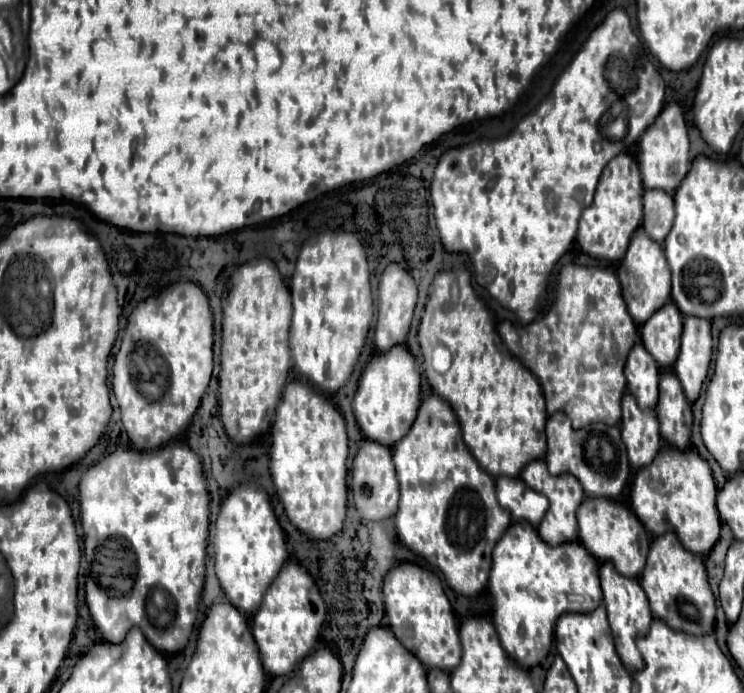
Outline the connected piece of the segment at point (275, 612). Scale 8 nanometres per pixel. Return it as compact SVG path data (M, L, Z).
M286 563L276 577L276 583L264 595L264 603L252 621L252 635L260 649L264 671L272 677L288 675L312 651L318 631L326 619L326 607L316 583L298 563Z

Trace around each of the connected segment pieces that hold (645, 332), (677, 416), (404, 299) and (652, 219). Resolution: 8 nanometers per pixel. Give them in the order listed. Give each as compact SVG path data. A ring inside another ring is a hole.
M674 303L658 309L642 327L640 337L646 351L654 357L660 369L672 369L680 353L682 315Z
M670 371L660 375L660 399L656 405L656 417L660 421L660 435L672 447L686 451L690 447L692 433L692 407L682 393L678 377Z
M390 263L386 271L382 273L380 285L378 285L378 323L376 323L376 333L374 333L374 343L380 353L390 351L396 345L404 345L408 337L408 329L412 323L416 307L416 285L414 279L404 271L402 265Z
M646 191L644 193L644 231L656 241L664 243L668 231L674 223L674 199L664 191Z

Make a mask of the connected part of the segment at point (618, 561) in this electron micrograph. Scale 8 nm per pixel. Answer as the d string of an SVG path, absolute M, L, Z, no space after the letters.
M588 497L576 511L580 543L598 563L612 563L616 571L630 579L640 579L650 549L650 535L640 519L618 501Z

